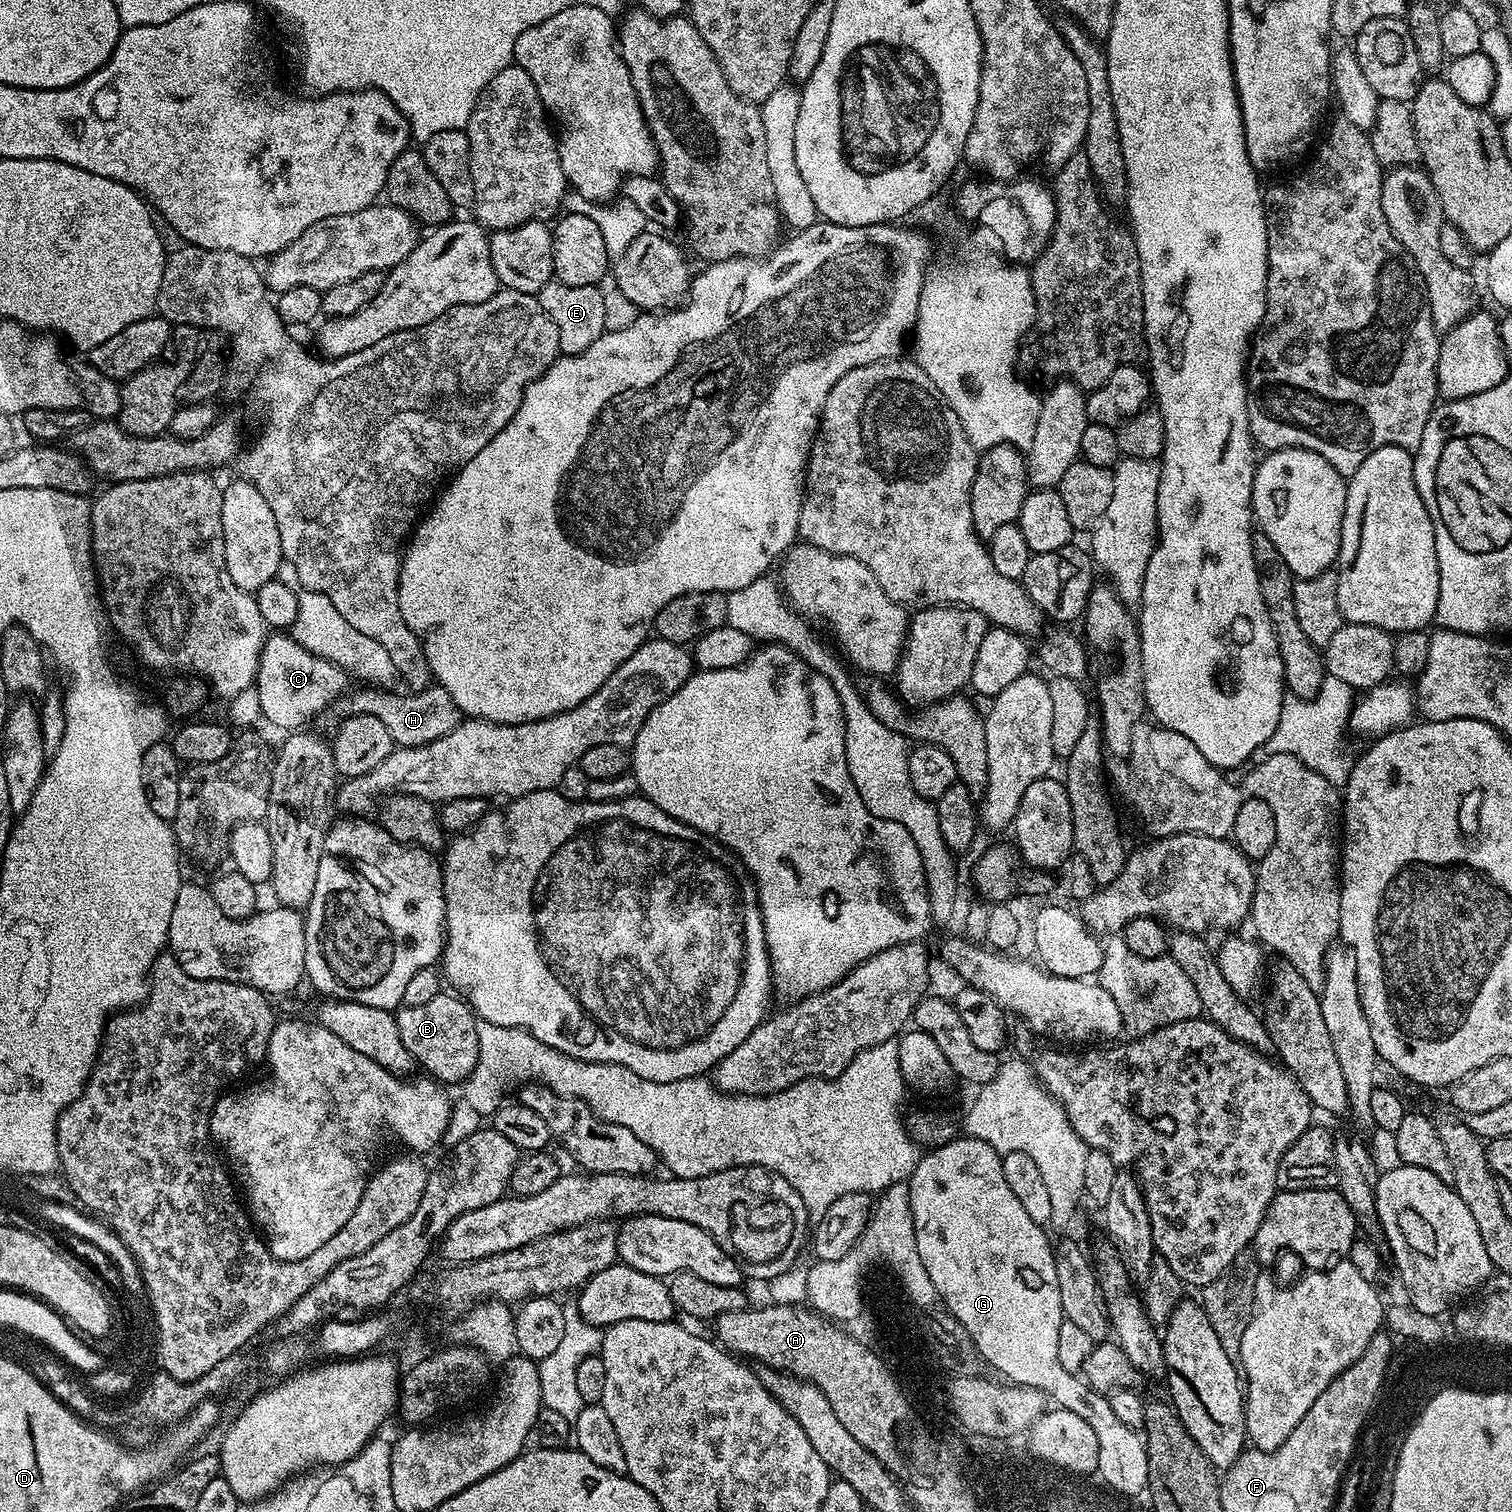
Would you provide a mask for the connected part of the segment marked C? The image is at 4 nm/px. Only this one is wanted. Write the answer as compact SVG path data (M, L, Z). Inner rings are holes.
M284 632L271 633L260 651L254 687L260 698L263 719L284 730L296 730L334 701L350 683L346 672L320 656L312 655Z

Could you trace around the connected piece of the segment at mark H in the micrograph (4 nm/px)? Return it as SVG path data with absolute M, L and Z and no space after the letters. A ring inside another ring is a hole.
M429 686L420 692L409 691L408 696L399 696L392 690L365 688L356 692L348 700L347 711L354 716L373 716L390 730L390 738L396 748L421 748L454 730L460 725L462 713L460 707L439 686Z

